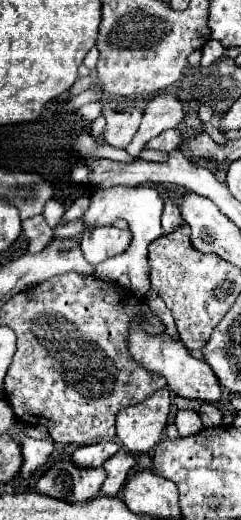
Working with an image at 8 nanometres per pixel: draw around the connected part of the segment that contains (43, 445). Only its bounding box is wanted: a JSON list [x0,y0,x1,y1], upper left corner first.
[16,425,54,479]

